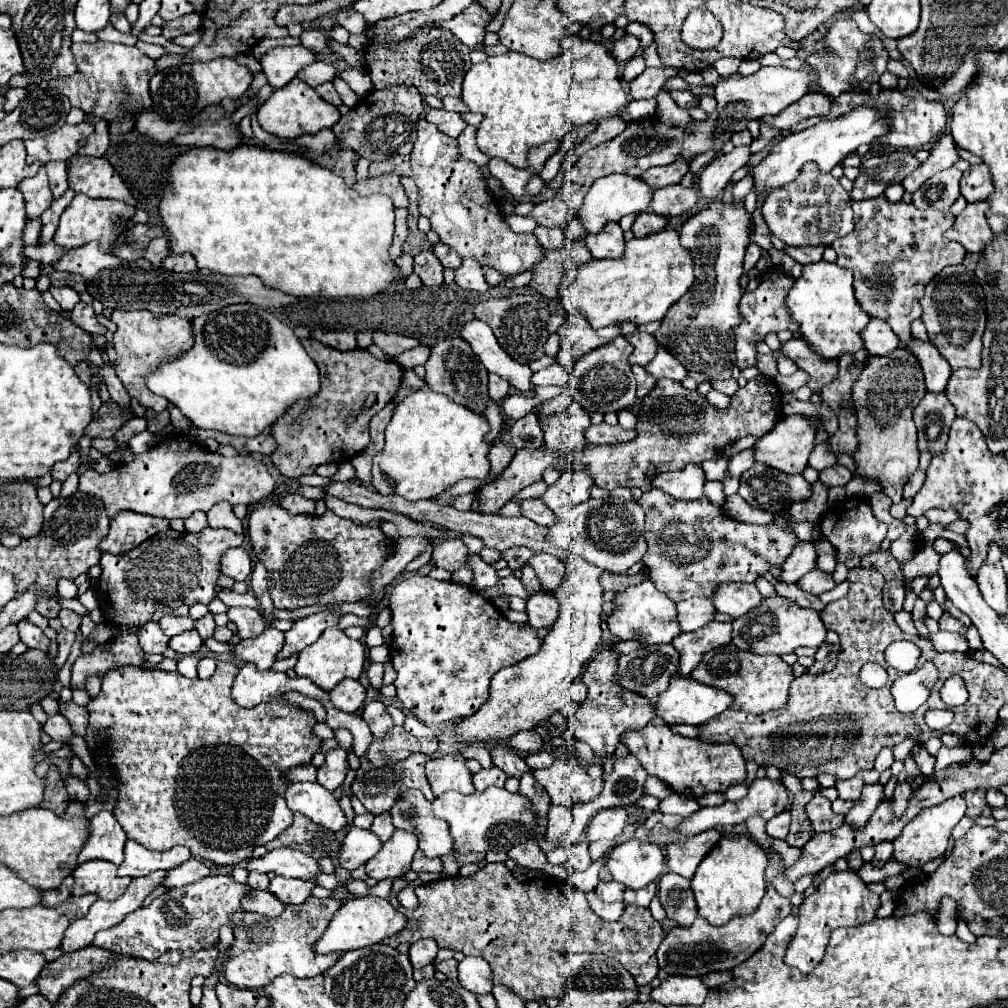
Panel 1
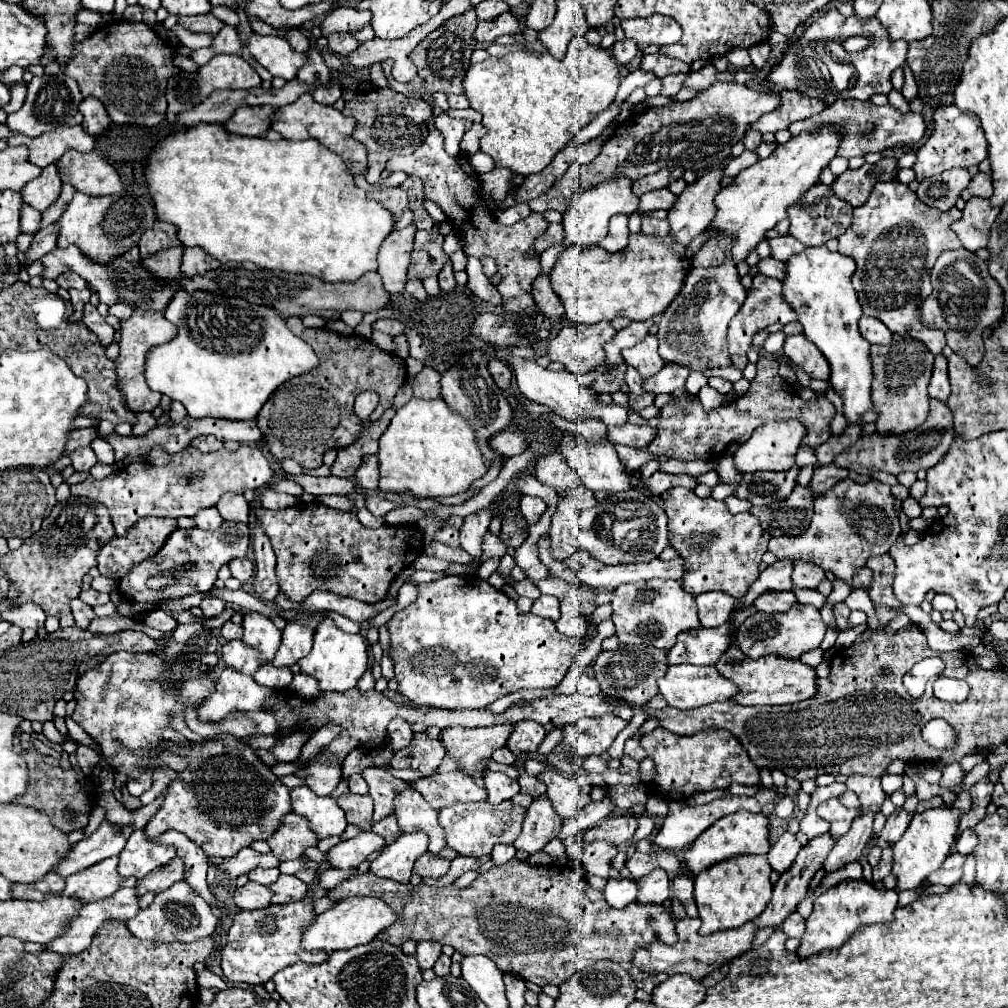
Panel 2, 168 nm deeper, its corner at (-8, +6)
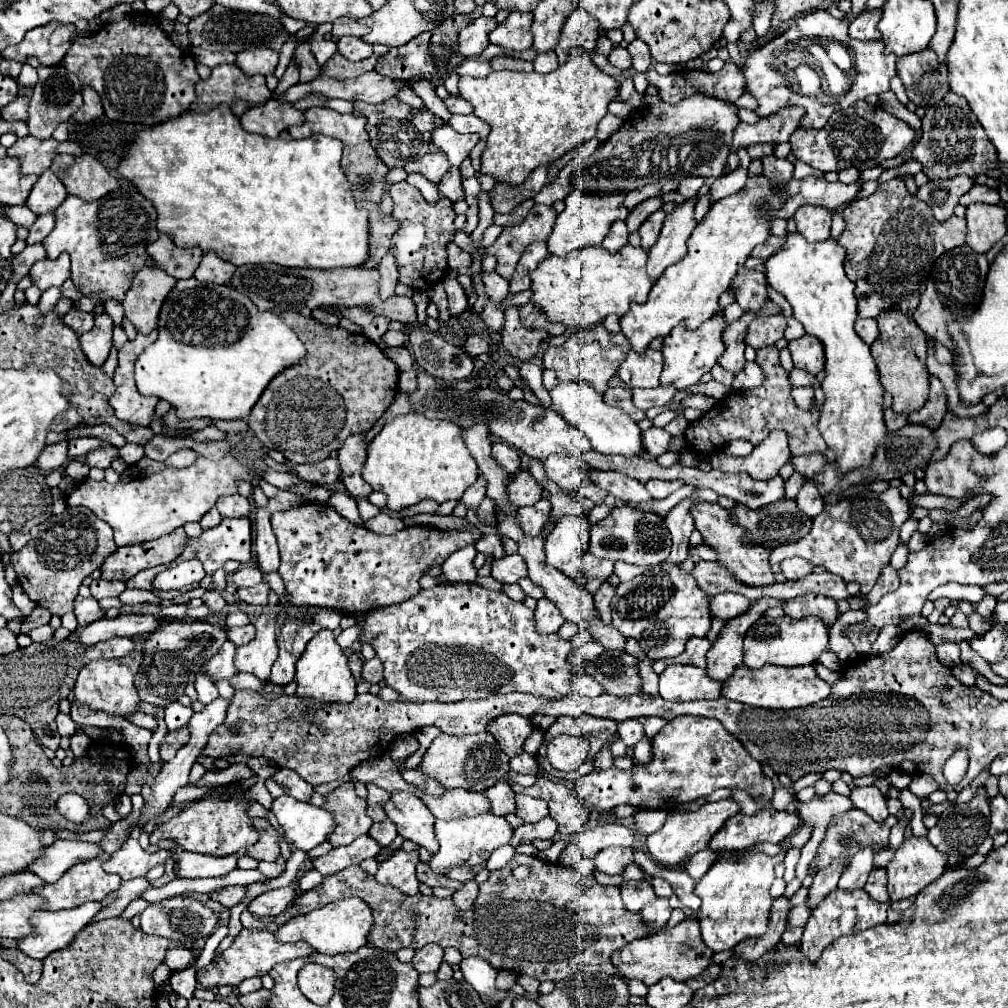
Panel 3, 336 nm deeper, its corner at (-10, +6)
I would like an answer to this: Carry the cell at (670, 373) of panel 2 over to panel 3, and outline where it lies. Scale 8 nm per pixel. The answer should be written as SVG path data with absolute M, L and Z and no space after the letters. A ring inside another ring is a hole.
M659 385L659 387L649 389L649 391L633 389L633 403L635 403L635 407L647 411L647 409L657 407L657 405L667 405L675 393L677 393L677 389L665 389L665 385Z

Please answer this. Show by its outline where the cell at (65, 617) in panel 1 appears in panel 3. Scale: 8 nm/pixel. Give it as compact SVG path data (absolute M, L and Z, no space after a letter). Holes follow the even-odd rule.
M77 597L75 599L75 615L79 621L79 627L85 627L105 615L105 611L99 607L99 603L93 597Z

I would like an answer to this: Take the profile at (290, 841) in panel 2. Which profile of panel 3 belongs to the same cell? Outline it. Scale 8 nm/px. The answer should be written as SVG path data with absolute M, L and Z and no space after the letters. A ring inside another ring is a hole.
M253 819L253 825L259 829L261 837L255 845L247 849L247 855L251 855L257 861L277 861L281 853L279 853L279 839L275 827L267 819Z

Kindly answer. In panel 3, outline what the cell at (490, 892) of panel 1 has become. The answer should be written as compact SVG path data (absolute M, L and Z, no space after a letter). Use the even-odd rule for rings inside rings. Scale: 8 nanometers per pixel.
M515 855L503 869L491 871L489 879L479 885L479 895L473 901L471 909L467 909L467 911L457 909L453 903L453 897L441 899L441 897L423 895L423 893L417 893L413 897L405 895L391 885L377 883L373 875L369 875L359 865L355 865L355 867L347 867L335 875L325 877L325 883L321 887L305 891L299 897L299 901L295 901L293 907L289 907L283 913L281 923L287 923L297 913L309 913L313 909L319 909L319 907L333 903L337 899L343 899L343 897L361 897L373 909L375 927L371 929L371 933L367 937L369 945L377 945L379 949L395 953L403 947L411 947L417 951L427 943L437 943L441 947L455 947L463 957L477 955L477 957L489 961L495 969L529 975L537 981L547 981L547 979L561 981L575 971L617 973L615 965L611 963L611 953L625 947L627 943L631 943L635 939L651 935L649 927L645 925L645 921L639 913L629 913L627 909L623 909L619 887L601 885L595 881L595 877L583 877L579 871L575 871L571 867L559 867L555 863L547 863L537 857L527 857L527 855ZM517 865L529 865L531 873L527 879L519 881L511 875L511 869Z

